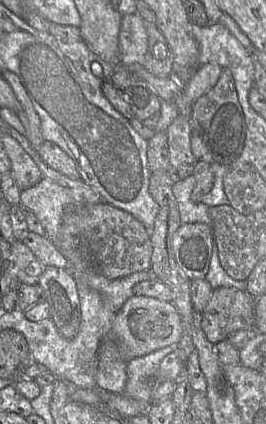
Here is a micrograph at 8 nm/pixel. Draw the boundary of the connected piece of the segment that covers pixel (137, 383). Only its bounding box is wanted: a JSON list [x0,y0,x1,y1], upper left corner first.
[124,347,174,402]

